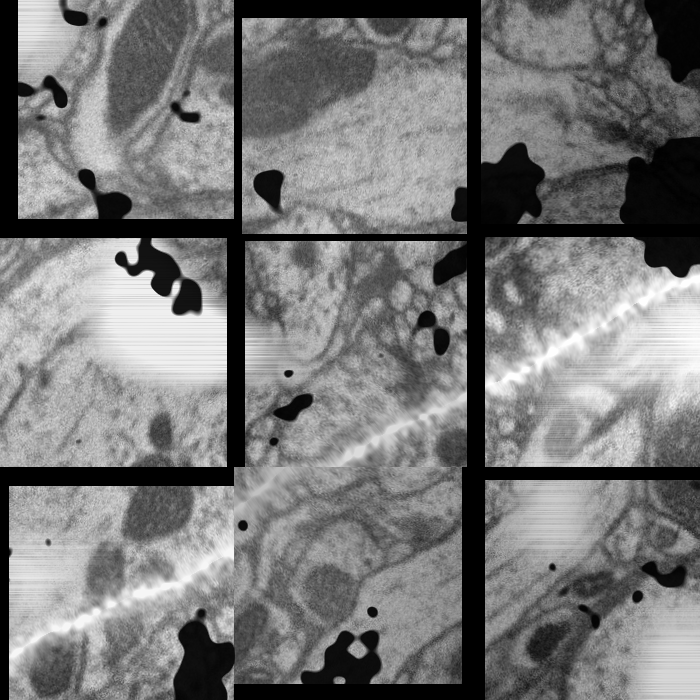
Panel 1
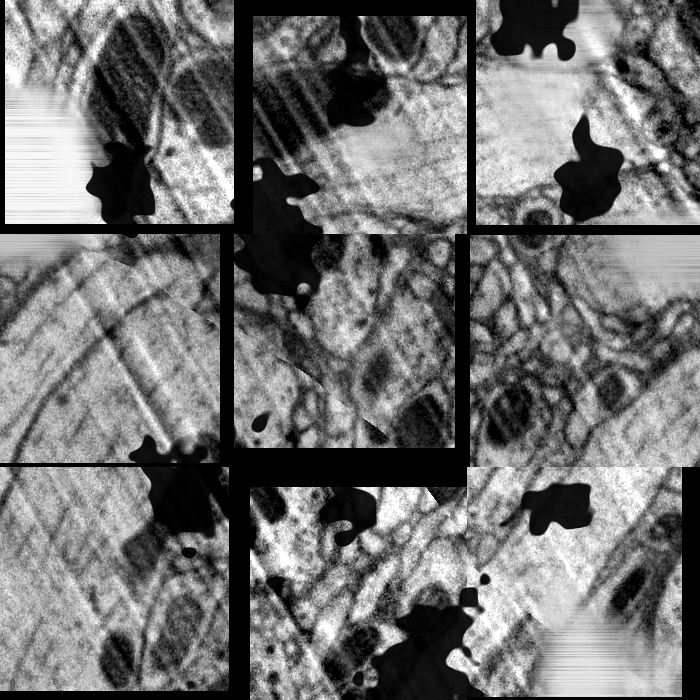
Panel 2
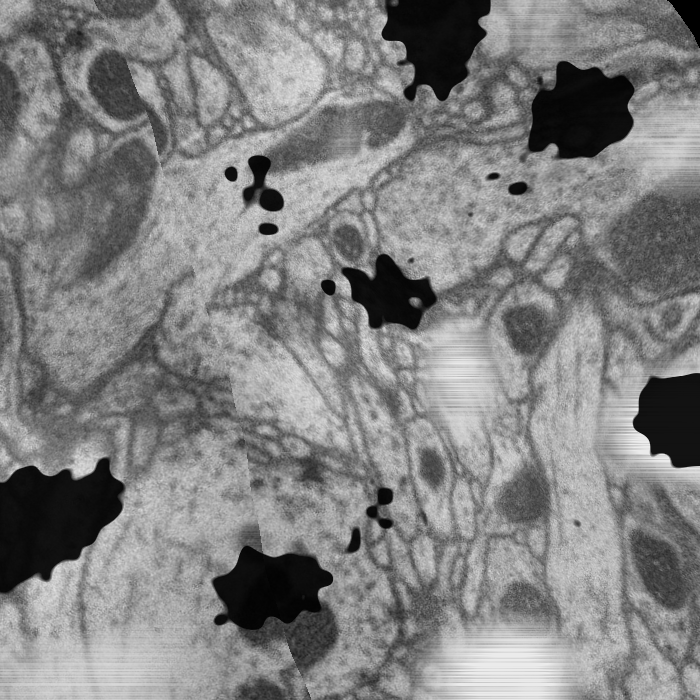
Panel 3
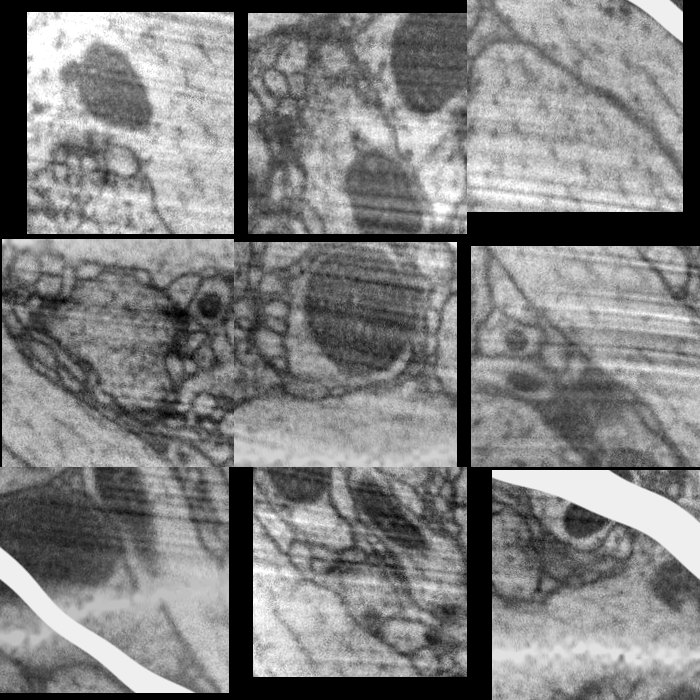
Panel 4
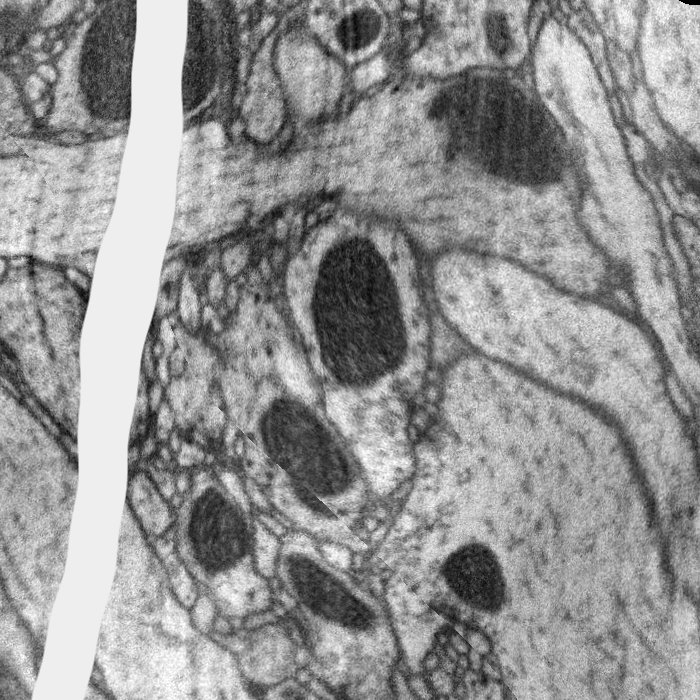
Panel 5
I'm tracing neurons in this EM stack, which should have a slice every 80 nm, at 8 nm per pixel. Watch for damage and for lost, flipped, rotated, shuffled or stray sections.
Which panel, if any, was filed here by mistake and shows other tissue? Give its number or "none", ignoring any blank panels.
none

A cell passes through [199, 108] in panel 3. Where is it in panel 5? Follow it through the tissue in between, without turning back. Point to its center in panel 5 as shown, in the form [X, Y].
[261, 104]

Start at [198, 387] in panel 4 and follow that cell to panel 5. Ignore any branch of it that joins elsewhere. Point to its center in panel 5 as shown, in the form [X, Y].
[267, 386]

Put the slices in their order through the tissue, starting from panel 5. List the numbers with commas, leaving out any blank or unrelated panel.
5, 4, 2, 1, 3

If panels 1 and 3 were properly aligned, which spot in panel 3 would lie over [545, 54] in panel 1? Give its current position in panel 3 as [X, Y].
[301, 96]

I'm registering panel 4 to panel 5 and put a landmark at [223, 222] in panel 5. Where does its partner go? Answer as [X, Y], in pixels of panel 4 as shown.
[525, 684]

